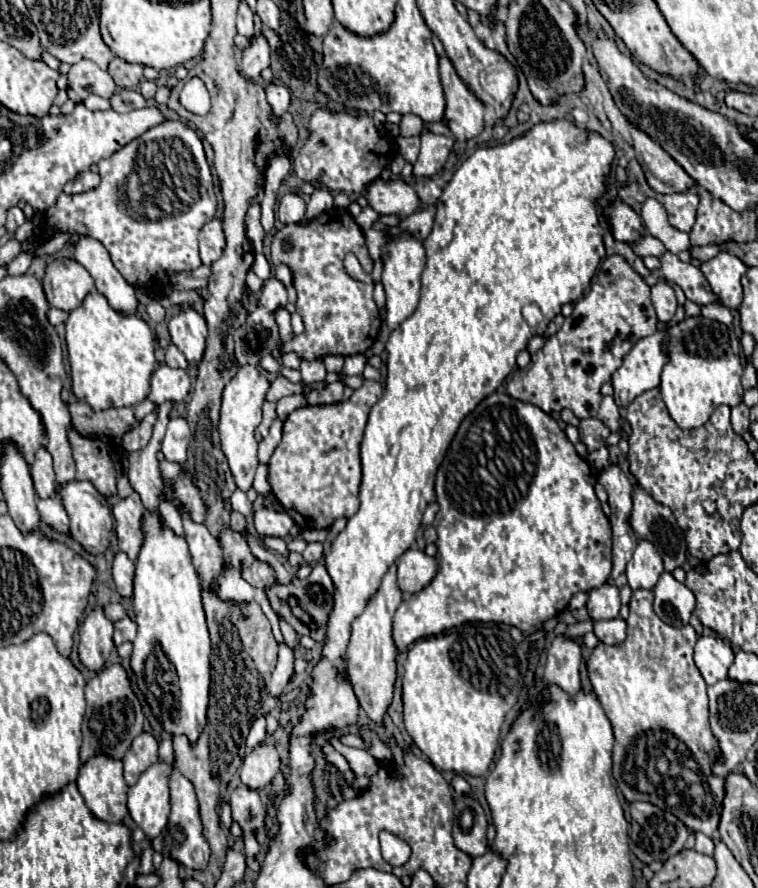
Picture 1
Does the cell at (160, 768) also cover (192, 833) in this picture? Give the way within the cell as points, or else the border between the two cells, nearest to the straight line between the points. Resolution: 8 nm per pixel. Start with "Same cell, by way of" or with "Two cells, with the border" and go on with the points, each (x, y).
Two cells, with the border (150, 842), (154, 838), (159, 837), (161, 833), (163, 833), (164, 828), (167, 826), (169, 820), (169, 815), (171, 812), (169, 781), (174, 766)

